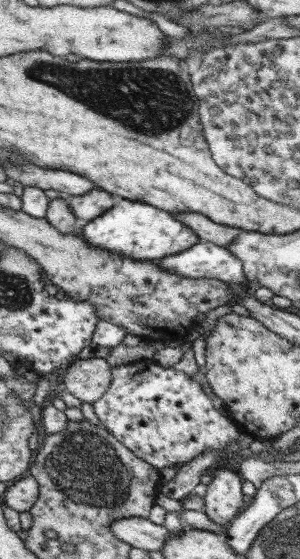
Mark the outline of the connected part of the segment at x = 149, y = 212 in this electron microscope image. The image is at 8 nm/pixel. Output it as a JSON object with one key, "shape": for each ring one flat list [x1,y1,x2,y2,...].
{"shape":[[122,198,117,199,116,203,101,215,86,221,77,233,83,236,83,240,87,240,97,248,105,248,110,253,117,253,137,261,161,260,182,253,200,241,191,229,179,222,170,212,147,203]]}

